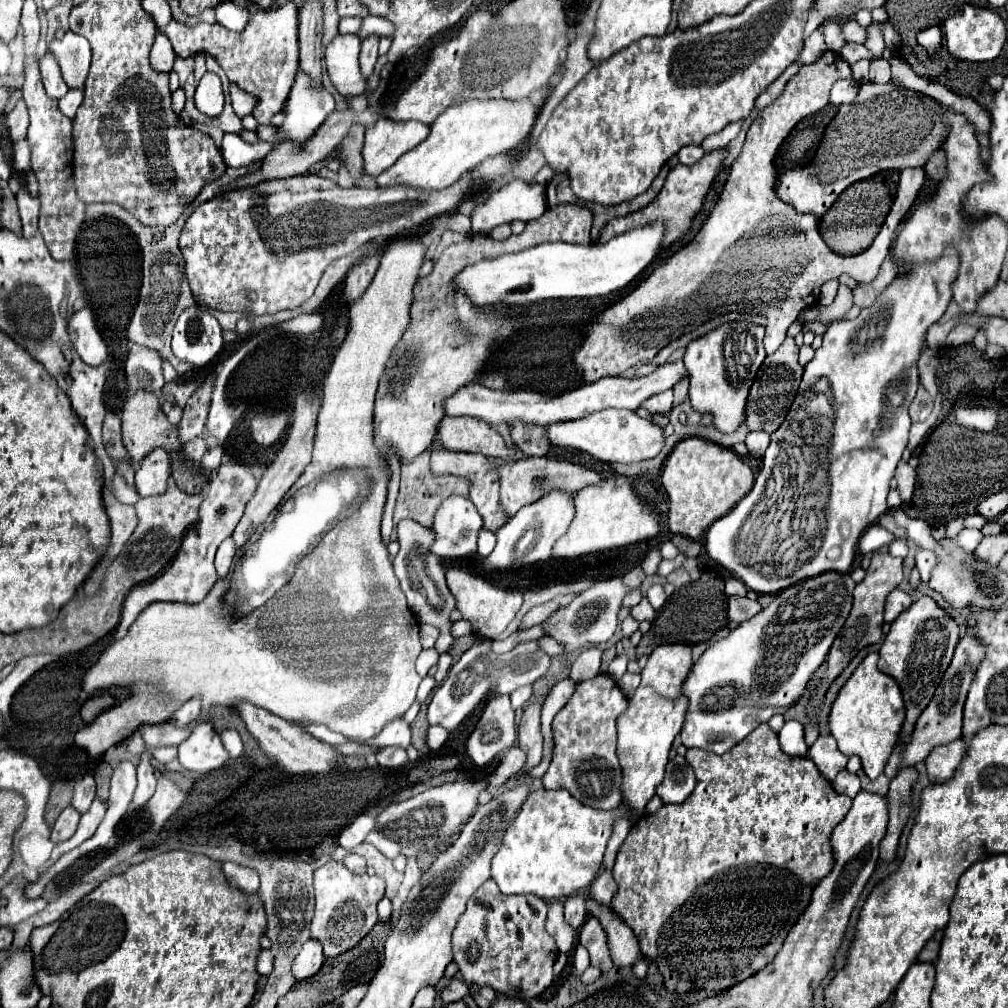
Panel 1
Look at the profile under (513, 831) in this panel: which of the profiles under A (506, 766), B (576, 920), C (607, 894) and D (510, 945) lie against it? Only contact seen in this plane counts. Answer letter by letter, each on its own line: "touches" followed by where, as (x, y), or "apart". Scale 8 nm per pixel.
A: apart
B: touches (572, 894)
C: touches (593, 880)
D: touches (515, 893)

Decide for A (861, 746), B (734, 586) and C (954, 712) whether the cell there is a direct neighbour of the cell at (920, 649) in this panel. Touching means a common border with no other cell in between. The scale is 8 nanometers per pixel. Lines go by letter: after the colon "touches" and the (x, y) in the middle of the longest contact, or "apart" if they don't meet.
A: touches (900, 692)
B: apart
C: touches (934, 691)

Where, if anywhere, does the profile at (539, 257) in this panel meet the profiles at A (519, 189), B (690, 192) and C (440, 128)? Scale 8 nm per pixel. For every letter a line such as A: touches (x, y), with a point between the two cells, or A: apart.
A: apart
B: touches (640, 226)
C: apart

